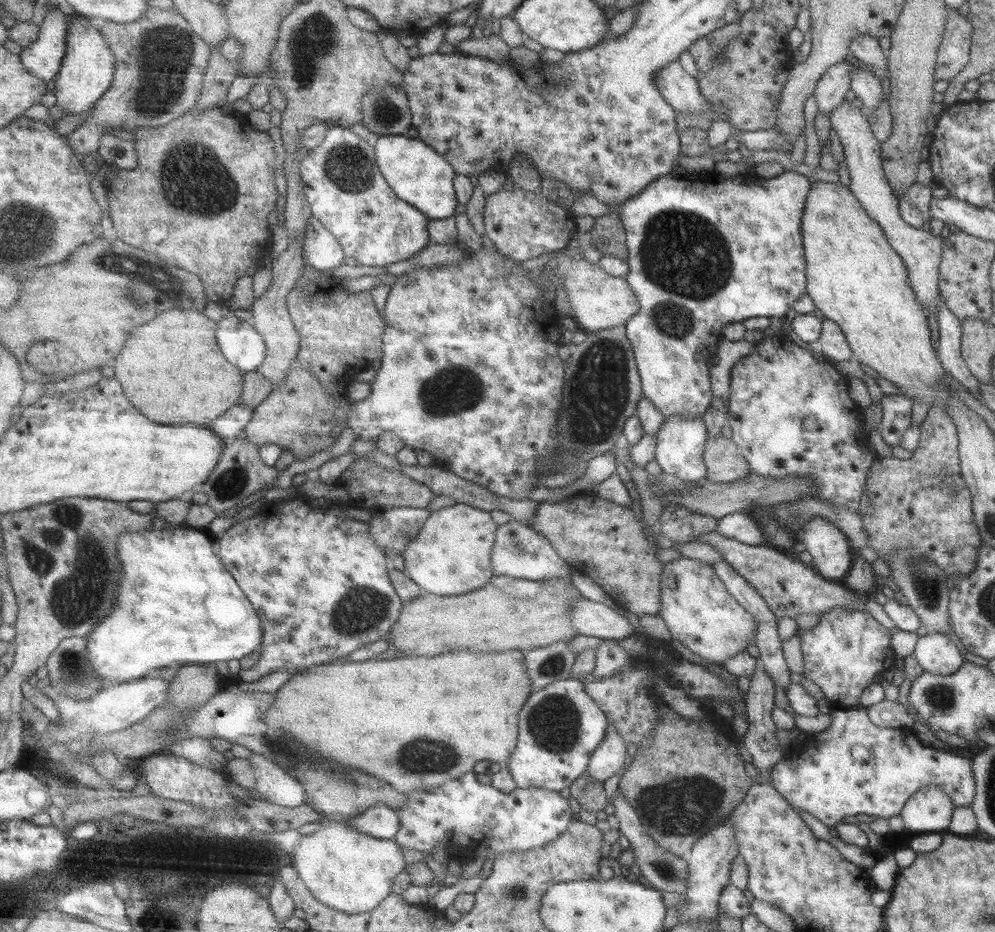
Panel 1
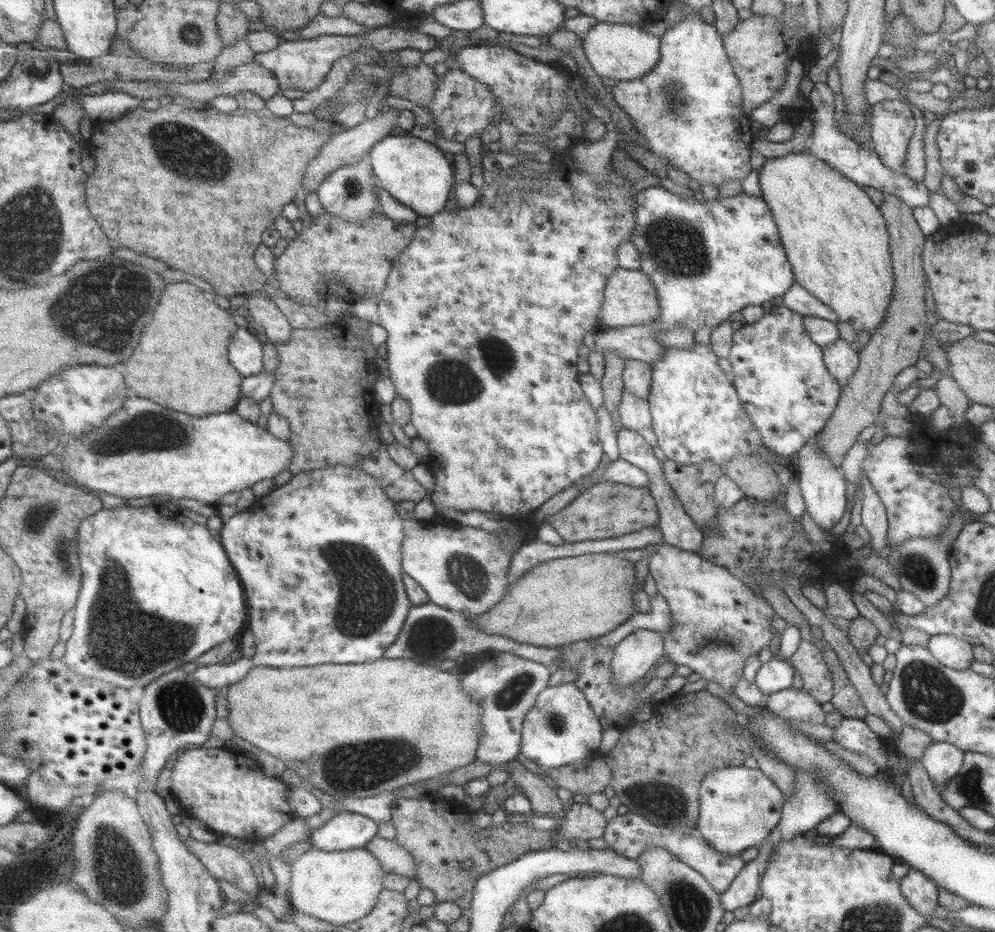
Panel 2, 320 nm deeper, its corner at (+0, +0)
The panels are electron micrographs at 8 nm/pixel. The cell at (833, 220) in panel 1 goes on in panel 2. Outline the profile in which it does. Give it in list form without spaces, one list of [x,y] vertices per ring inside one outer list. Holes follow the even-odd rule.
[[[807,153],[766,159],[758,171],[758,183],[761,197],[777,226],[794,282],[826,304],[839,321],[847,322],[859,333],[869,330],[871,334],[881,322],[893,292],[888,232],[879,207],[873,204],[862,187],[825,161]]]

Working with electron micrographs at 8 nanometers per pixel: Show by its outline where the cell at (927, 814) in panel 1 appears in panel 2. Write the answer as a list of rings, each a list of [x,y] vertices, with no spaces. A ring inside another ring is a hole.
[[[934,741],[925,747],[920,761],[935,788],[940,789],[959,770],[963,759],[964,752],[953,744]]]

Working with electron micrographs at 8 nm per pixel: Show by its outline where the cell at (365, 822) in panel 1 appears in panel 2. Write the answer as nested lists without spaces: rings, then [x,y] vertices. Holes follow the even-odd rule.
[[[341,811],[325,826],[312,832],[308,845],[329,853],[335,850],[363,849],[377,832],[379,824],[376,820],[351,811]]]

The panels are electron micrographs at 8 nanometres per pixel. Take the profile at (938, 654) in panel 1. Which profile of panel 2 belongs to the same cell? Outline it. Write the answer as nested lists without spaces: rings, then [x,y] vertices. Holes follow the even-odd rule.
[[[935,634],[926,647],[937,662],[953,670],[965,670],[974,660],[971,645],[956,636]]]

